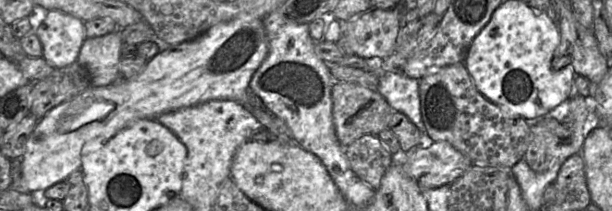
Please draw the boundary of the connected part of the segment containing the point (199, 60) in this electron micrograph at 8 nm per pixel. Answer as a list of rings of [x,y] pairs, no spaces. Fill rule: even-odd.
[[[235,18],[227,22],[219,23],[208,29],[202,35],[197,37],[194,40],[183,42],[174,46],[170,46],[162,50],[158,53],[154,58],[149,60],[144,67],[143,71],[138,74],[136,77],[130,80],[121,79],[119,81],[113,82],[111,85],[103,86],[103,87],[89,87],[81,94],[72,98],[69,101],[62,103],[61,105],[50,110],[43,118],[41,118],[32,134],[29,136],[26,145],[24,154],[22,156],[22,170],[23,170],[23,178],[25,182],[25,186],[27,188],[26,193],[31,194],[40,194],[45,189],[50,186],[67,180],[67,178],[76,170],[81,168],[81,150],[85,143],[90,141],[105,141],[111,137],[113,137],[120,130],[128,126],[134,121],[140,119],[156,119],[162,113],[177,110],[185,107],[190,107],[193,105],[197,105],[203,102],[207,102],[210,100],[218,100],[218,99],[228,99],[234,100],[236,102],[245,102],[245,96],[247,94],[247,89],[249,89],[249,83],[252,75],[259,68],[261,63],[264,61],[268,54],[269,46],[268,40],[266,36],[266,32],[263,26],[263,21],[261,19],[256,18]]]

